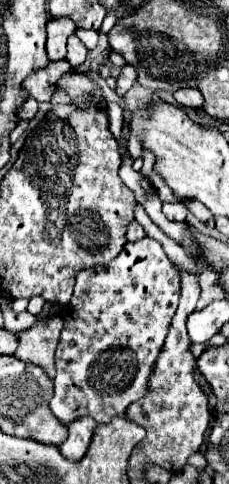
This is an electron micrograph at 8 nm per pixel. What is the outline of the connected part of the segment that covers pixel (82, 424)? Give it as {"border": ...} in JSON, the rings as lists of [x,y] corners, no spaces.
{"border":[[[80,417],[68,425],[68,439],[58,447],[60,453],[68,461],[80,461],[88,449],[88,443],[92,439],[92,431],[96,427],[96,421],[88,417]]]}

